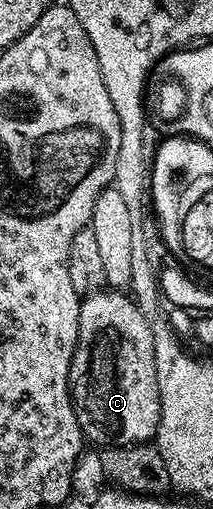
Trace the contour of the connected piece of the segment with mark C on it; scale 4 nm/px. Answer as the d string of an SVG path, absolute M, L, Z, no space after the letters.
M102 290L82 299L77 349L69 371L69 394L73 398L73 413L86 441L94 440L101 444L97 446L118 448L128 444L148 444L156 437L161 403L155 374L153 335L132 295L121 290Z

